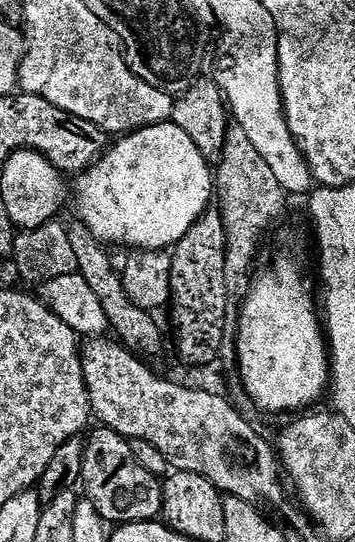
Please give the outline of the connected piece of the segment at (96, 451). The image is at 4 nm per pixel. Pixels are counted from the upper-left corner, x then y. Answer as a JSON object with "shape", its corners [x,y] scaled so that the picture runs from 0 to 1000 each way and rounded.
{"shape":[[[310,790],[254,795],[256,810],[242,810],[234,825],[234,873],[228,897],[245,904],[239,917],[270,932],[273,945],[301,967],[355,967],[361,963],[423,963],[451,954],[459,939],[459,891],[445,880],[397,863],[363,830],[363,815],[330,795]]]}

